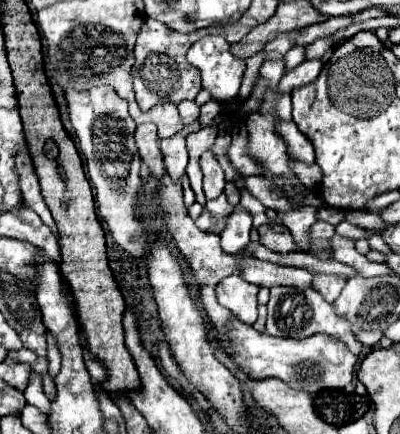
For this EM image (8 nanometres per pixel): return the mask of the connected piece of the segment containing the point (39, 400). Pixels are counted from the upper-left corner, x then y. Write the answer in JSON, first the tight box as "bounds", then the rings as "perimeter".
{"bounds":[24,372,50,414],"perimeter":[[[32,372],[32,382],[28,384],[28,388],[24,390],[24,396],[26,396],[26,400],[32,404],[32,406],[36,406],[40,412],[44,412],[44,414],[50,414],[50,400],[44,396],[44,392],[42,392],[42,382],[38,380],[38,376]]]}

